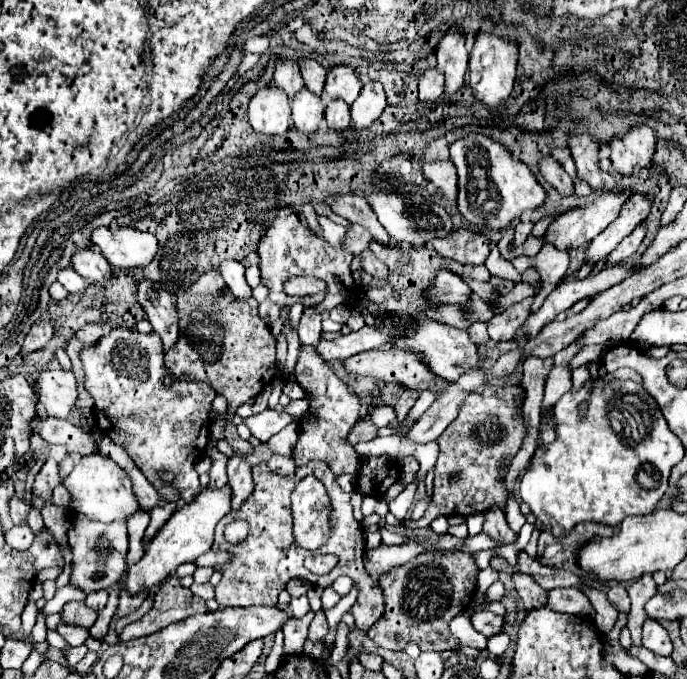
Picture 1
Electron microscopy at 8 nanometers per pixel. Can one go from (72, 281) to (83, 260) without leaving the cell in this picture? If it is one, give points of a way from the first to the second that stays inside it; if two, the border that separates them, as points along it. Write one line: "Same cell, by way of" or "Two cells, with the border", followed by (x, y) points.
Two cells, with the border (70, 267), (75, 272), (77, 272), (77, 274), (80, 274), (83, 278), (85, 278), (85, 280), (88, 280), (91, 283)

